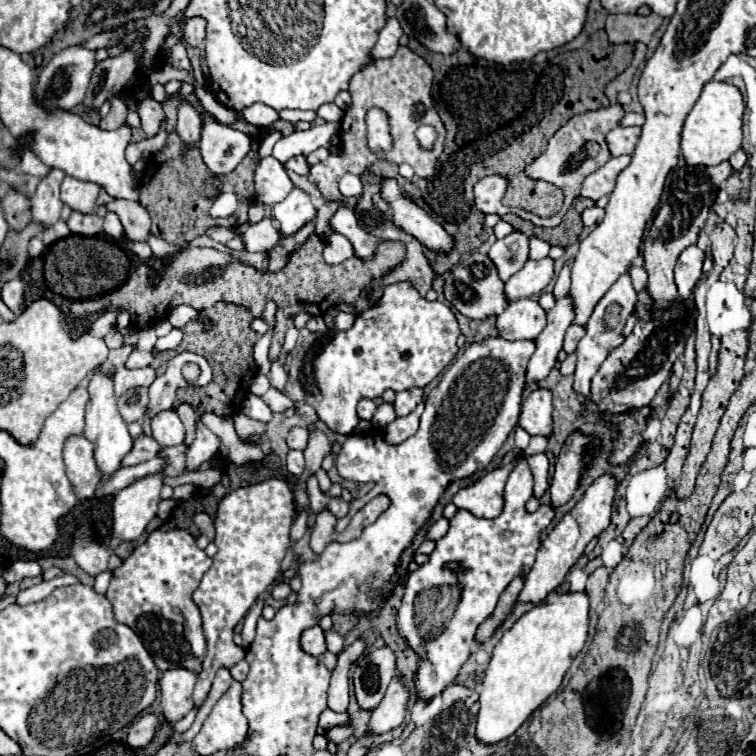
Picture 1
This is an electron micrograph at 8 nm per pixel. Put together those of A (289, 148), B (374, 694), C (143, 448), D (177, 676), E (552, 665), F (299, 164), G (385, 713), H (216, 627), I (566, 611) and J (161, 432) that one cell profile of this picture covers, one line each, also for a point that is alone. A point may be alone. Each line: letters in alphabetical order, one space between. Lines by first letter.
A
B
C
D
E I
F
G
H
J

